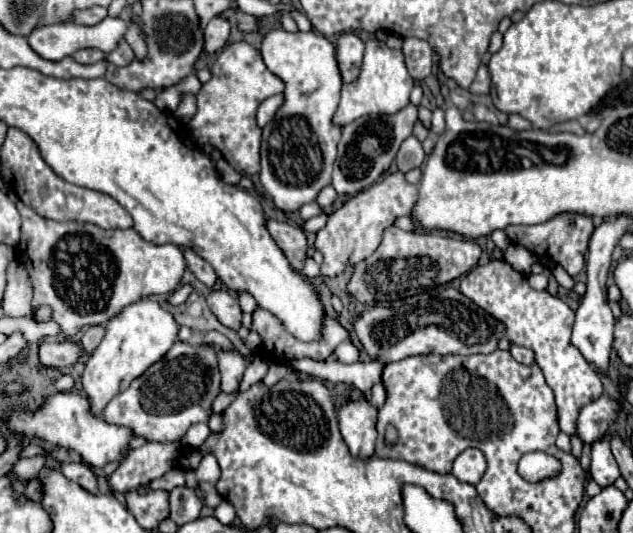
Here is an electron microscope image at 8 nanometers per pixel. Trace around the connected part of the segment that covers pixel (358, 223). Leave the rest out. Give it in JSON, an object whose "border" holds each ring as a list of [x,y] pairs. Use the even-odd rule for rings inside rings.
{"border":[[[401,171],[383,175],[381,181],[345,201],[339,209],[329,215],[327,225],[317,233],[315,239],[315,249],[321,251],[325,257],[321,263],[321,275],[337,277],[345,271],[347,265],[357,265],[359,261],[367,259],[379,247],[385,229],[391,227],[397,217],[411,215],[415,203],[417,187],[409,185]]]}

